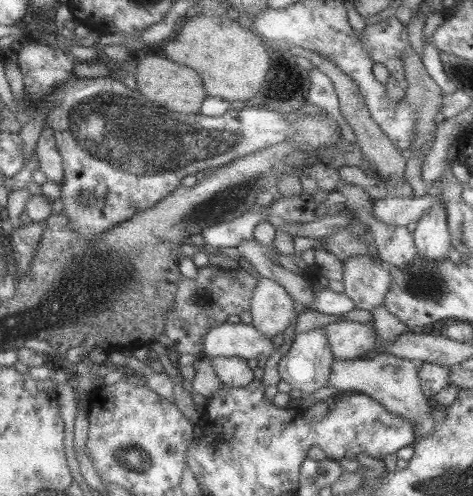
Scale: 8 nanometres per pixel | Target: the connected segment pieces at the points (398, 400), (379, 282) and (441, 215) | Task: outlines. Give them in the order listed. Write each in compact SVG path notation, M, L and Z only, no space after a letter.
M378 354L370 357L366 355L358 359L350 360L333 360L330 365L329 377L327 377L327 386L333 386L338 391L338 395L342 391L353 390L353 392L363 393L380 405L383 405L389 413L403 417L405 421L409 421L413 425L413 441L415 443L419 437L431 435L435 420L429 418L429 410L431 409L428 399L421 392L419 386L418 363L403 358L396 358L389 354Z
M359 256L342 264L342 294L353 302L355 308L371 310L384 304L390 288L388 266L381 260Z
M439 203L429 207L418 219L412 238L417 256L430 262L447 259L450 236L446 226L446 211Z

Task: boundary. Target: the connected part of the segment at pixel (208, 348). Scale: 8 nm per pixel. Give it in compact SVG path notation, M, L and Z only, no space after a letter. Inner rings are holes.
M227 323L208 327L202 353L211 357L268 358L274 354L271 337L265 337L251 323Z

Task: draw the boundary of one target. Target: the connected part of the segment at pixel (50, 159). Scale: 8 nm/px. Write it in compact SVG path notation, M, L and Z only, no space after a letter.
M43 127L36 142L35 152L37 152L39 170L46 176L46 180L61 183L64 169L63 160L57 152L51 127Z

